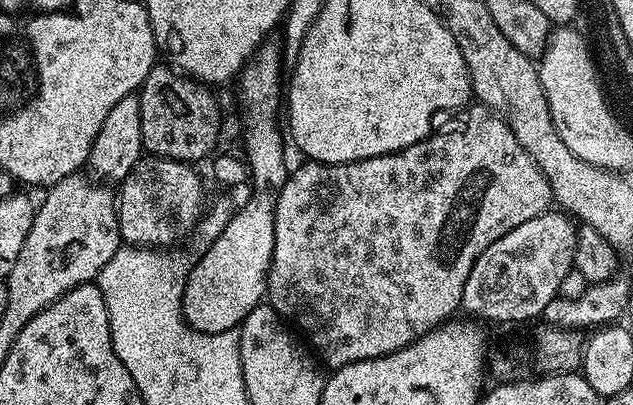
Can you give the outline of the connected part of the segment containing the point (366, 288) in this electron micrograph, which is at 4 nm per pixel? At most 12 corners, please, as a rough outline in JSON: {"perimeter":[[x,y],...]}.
{"perimeter":[[498,116],[276,197],[266,303],[329,368],[461,310],[552,190]]}

